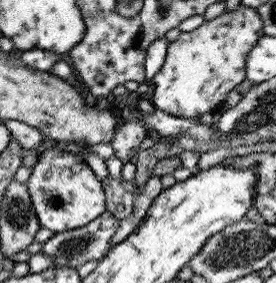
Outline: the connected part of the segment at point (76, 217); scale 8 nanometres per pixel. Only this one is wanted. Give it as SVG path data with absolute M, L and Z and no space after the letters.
M63 148L45 150L38 155L37 164L26 182L30 202L39 224L55 233L87 226L107 210L104 185L79 153Z

